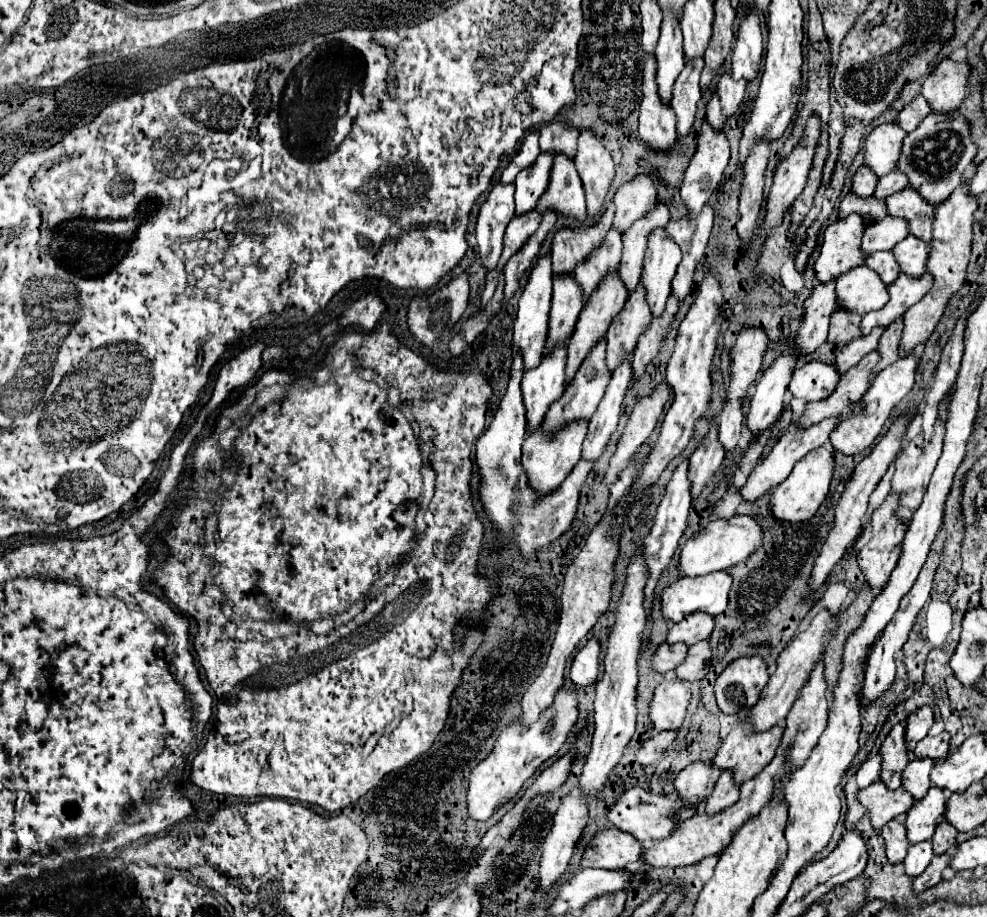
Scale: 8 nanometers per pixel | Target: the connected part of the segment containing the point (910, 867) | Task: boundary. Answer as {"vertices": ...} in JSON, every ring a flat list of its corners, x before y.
{"vertices":[[920,842,920,844,912,844,908,848,908,854,904,858,904,868,906,874,910,878,920,876,920,872,924,872,924,868,930,864,934,852,932,852,932,844,930,842]]}

